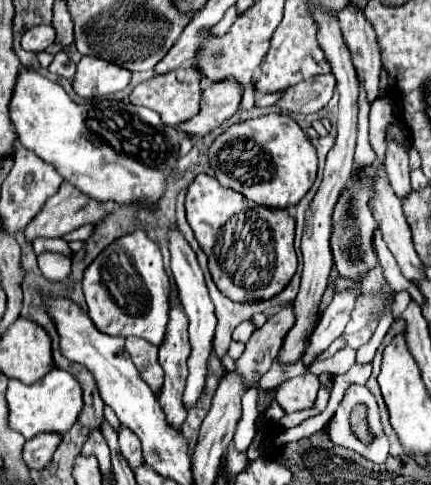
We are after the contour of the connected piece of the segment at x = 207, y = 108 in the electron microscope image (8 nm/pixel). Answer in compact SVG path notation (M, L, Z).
M234 78L210 82L202 92L198 116L190 118L190 122L180 124L180 128L192 138L206 136L240 108L240 100L242 86L240 82L234 82Z

